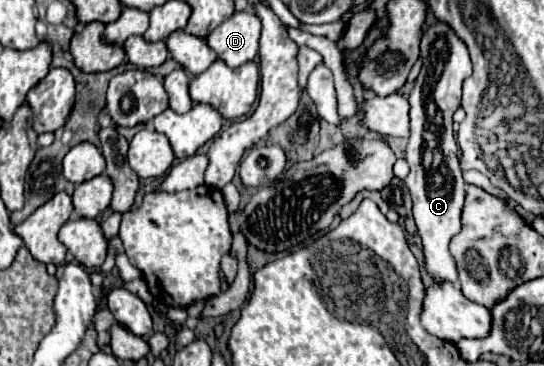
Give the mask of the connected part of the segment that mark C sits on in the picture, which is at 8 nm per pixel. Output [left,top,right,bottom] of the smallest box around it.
[405,21,473,283]

